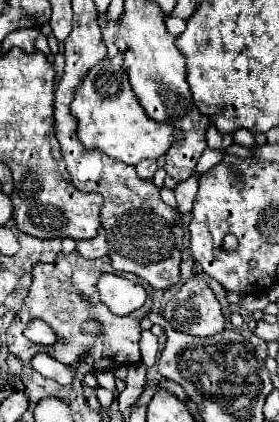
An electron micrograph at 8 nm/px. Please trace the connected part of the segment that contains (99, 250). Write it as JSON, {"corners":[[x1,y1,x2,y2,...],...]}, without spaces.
{"corners":[[103,227,99,229,97,237,77,241,77,251,79,251,83,257,87,257,87,259,97,259,97,257,107,255,107,241,105,241]]}

